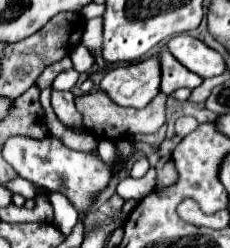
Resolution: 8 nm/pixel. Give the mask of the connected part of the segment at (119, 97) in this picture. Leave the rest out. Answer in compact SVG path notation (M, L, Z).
M155 54L143 62L109 70L99 84L99 90L107 92L119 106L145 108L159 94L159 82L161 68L159 56Z

